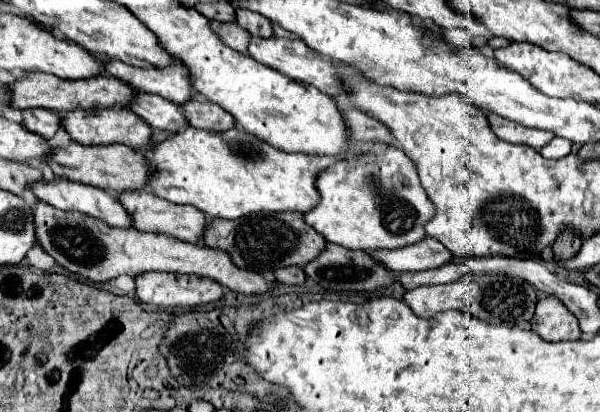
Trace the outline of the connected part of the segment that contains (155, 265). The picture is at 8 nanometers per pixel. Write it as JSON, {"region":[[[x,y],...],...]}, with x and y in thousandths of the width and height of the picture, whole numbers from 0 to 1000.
{"region":[[[68,490],[58,500],[58,553],[68,602],[88,621],[98,646],[152,684],[182,684],[202,665],[232,670],[238,660],[292,660],[355,675],[358,684],[402,714],[442,714],[458,689],[432,660],[395,650],[375,607],[302,587],[278,568],[248,568],[225,553],[188,553],[182,544],[175,549],[172,534],[148,529],[145,519],[105,515]]]}

